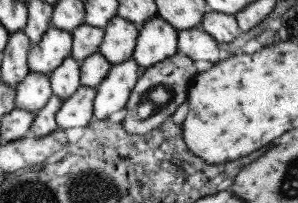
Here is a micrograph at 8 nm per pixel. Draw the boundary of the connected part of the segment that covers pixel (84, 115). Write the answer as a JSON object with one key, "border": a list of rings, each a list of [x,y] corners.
{"border":[[[79,85],[78,89],[67,99],[62,100],[55,114],[58,129],[85,127],[93,117],[93,100],[95,88]]]}

